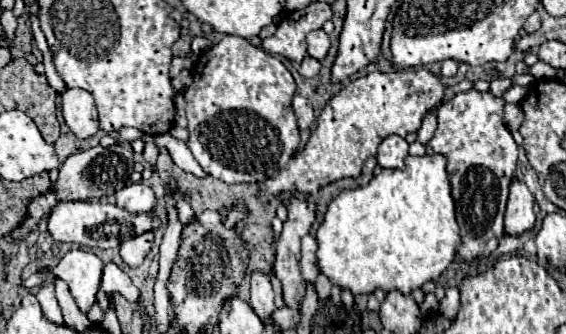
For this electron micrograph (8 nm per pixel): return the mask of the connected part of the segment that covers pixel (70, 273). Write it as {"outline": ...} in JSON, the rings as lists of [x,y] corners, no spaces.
{"outline":[[[72,249],[60,259],[56,267],[34,273],[22,281],[21,285],[26,288],[40,287],[42,283],[60,277],[68,283],[78,307],[86,313],[90,305],[96,301],[96,293],[100,289],[102,267],[104,263],[92,251]]]}

